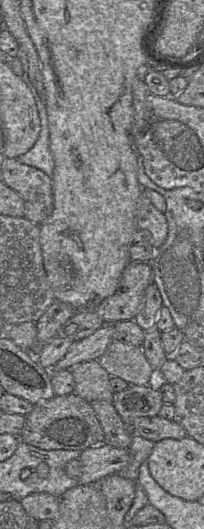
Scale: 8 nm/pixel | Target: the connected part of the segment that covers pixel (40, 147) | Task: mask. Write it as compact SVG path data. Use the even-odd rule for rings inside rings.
M23 72L21 79L28 86L34 97L40 119L40 132L39 137L33 147L25 154L19 156L17 160L22 164L42 170L51 178L55 165L49 148L49 124L45 104L40 98L36 88L29 80L28 72Z

